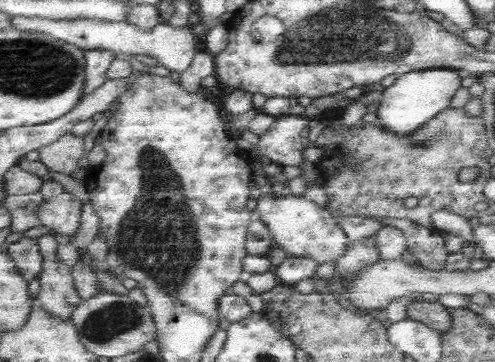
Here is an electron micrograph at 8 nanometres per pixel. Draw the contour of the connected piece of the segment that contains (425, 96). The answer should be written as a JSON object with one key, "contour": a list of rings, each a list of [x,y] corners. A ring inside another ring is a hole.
{"contour":[[[452,68],[418,70],[397,76],[391,86],[383,89],[377,112],[379,123],[398,134],[412,133],[440,111],[450,107],[450,100],[456,90],[460,89],[462,77],[460,71]]]}

